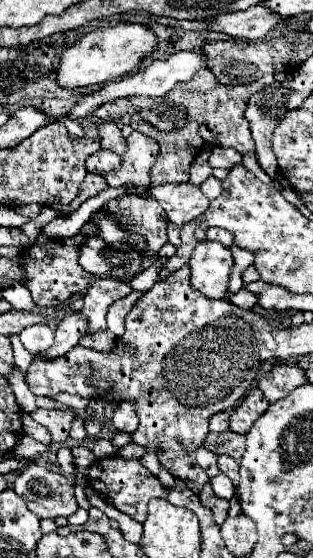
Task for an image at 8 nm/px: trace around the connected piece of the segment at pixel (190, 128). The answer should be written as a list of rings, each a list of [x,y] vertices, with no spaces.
[[[131,115],[131,127],[143,135],[153,137],[159,143],[159,155],[151,167],[151,185],[181,183],[189,179],[189,167],[197,153],[203,149],[205,141],[197,135],[197,123],[185,123],[185,127],[175,131],[159,131],[145,123],[141,115]]]

